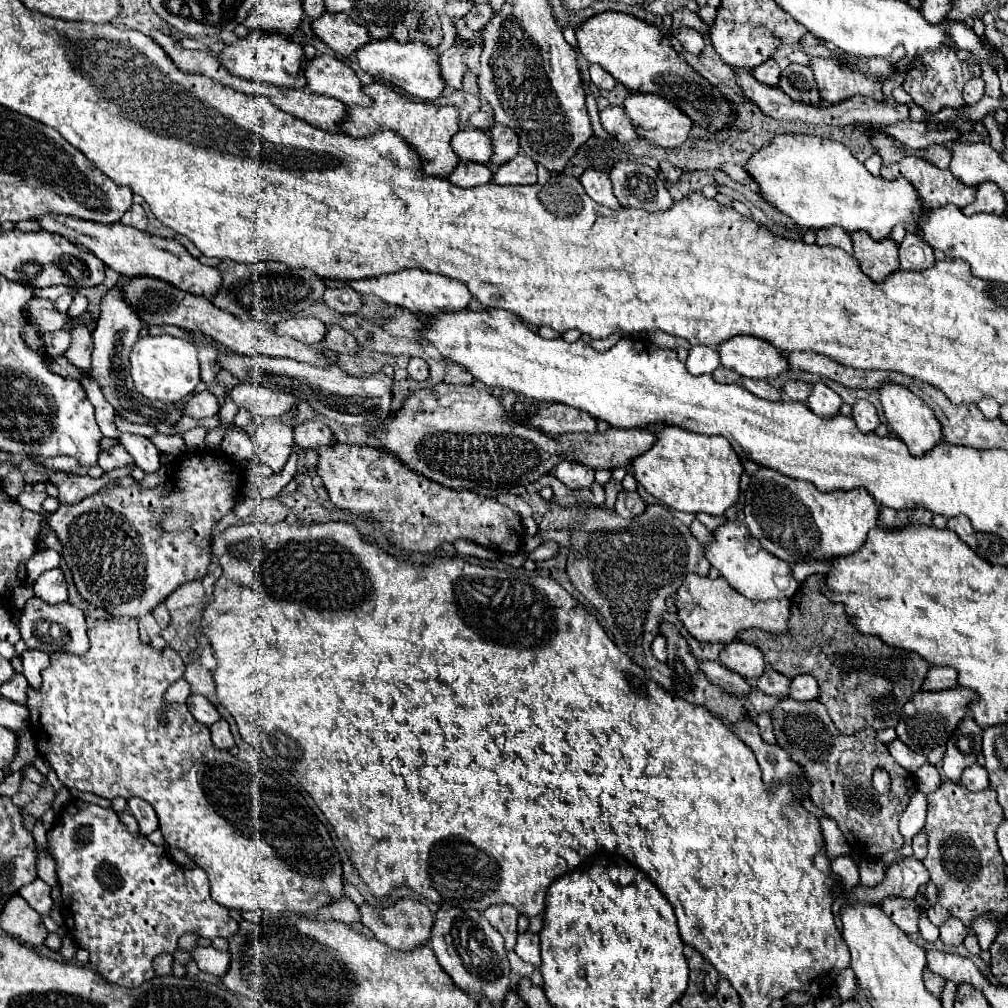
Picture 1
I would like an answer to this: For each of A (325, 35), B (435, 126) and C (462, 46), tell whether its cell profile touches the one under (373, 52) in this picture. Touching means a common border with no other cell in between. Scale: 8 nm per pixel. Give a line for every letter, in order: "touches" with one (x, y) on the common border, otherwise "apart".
A: touches (360, 47)
B: touches (405, 92)
C: touches (440, 73)

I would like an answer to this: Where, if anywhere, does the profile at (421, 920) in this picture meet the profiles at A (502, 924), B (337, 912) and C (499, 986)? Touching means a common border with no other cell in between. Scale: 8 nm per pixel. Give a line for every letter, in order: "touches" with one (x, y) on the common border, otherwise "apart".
A: apart
B: touches (358, 913)
C: touches (430, 929)

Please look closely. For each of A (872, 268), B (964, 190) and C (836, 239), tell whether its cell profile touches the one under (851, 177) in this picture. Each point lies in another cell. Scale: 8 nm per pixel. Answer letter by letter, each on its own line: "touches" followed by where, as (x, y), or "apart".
A: touches (870, 235)
B: touches (910, 184)
C: touches (836, 226)

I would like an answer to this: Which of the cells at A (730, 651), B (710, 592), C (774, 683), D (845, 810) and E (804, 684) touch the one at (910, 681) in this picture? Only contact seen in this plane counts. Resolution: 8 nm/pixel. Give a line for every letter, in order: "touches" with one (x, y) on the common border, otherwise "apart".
A: touches (756, 648)
B: touches (770, 631)
C: touches (780, 672)
D: touches (836, 726)
E: touches (814, 678)

